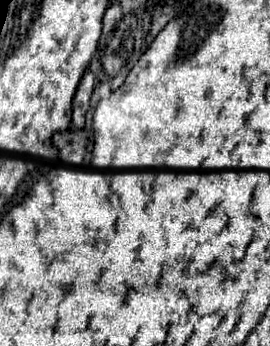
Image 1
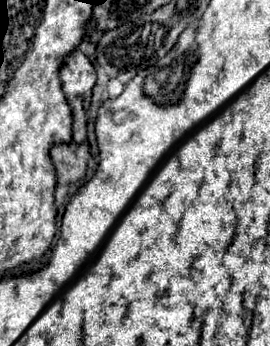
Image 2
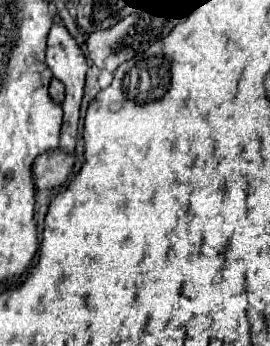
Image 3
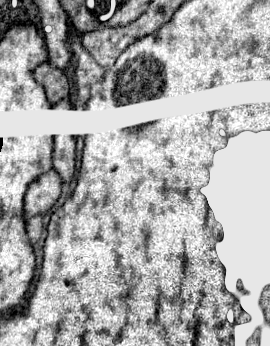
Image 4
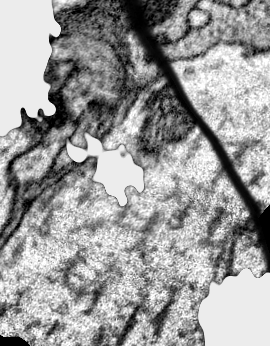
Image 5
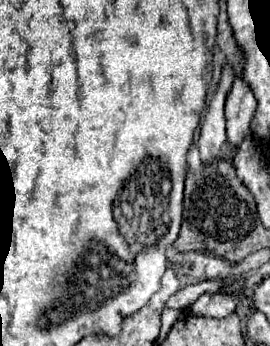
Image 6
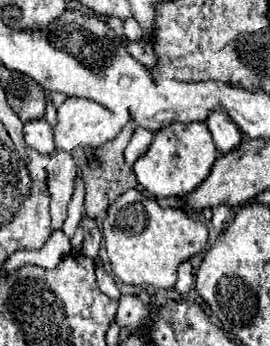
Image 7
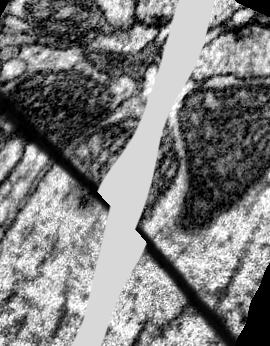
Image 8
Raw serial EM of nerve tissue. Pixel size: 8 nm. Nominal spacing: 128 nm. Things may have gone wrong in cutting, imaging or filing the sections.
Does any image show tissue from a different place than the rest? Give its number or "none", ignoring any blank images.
7

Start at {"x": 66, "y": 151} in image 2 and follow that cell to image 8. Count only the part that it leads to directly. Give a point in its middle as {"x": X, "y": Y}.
{"x": 1, "y": 159}

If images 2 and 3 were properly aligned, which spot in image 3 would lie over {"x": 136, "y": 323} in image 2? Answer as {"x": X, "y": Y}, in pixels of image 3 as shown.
{"x": 151, "y": 337}

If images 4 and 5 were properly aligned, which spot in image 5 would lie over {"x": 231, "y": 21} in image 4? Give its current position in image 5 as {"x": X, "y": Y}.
{"x": 267, "y": 77}

